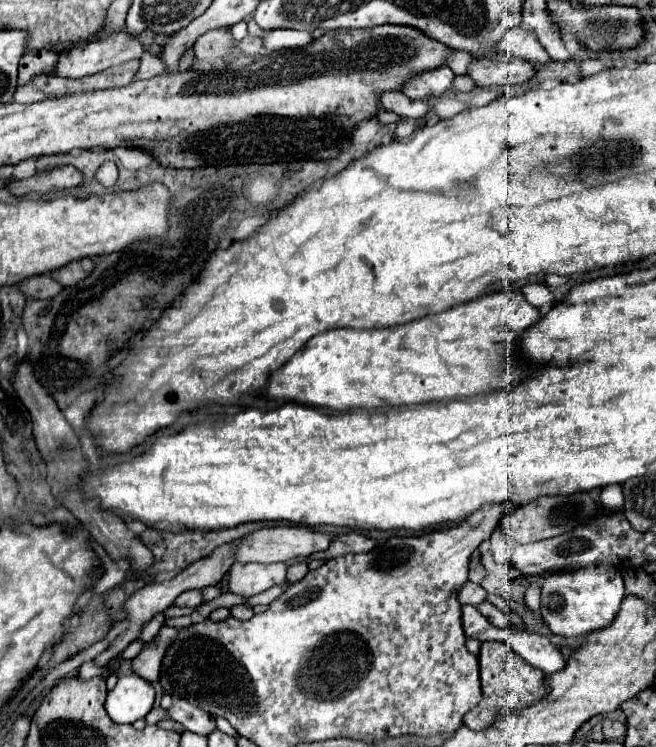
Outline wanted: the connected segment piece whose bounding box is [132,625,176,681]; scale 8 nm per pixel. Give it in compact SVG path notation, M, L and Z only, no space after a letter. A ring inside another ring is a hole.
M164 625L158 635L142 647L142 651L132 659L132 669L136 675L144 677L146 681L156 681L160 671L160 659L164 657L164 651L168 643L176 637L176 629Z

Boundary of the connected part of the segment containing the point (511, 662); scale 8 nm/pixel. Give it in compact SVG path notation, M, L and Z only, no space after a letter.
M500 641L482 643L478 663L480 663L480 681L482 681L482 701L464 715L464 725L474 731L482 731L482 729L490 727L494 721L500 719L502 713L530 707L532 703L544 699L544 695L548 695L548 691L550 691L546 673L542 669L526 663L506 643L500 643Z

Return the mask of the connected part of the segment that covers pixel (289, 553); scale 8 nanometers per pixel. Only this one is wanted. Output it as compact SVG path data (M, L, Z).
M278 525L278 527L264 527L260 531L254 531L252 535L244 537L238 553L236 553L236 561L238 563L276 563L276 561L288 561L294 557L308 557L312 553L318 551L326 551L328 545L332 543L332 535L330 533L320 533L320 531L312 531L308 527L292 527L292 525Z

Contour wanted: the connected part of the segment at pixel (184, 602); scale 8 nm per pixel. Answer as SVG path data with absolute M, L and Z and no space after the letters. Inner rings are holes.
M184 591L174 601L174 605L178 605L178 607L192 607L192 609L194 607L200 607L202 603L204 603L204 599L202 599L202 593L200 591Z

